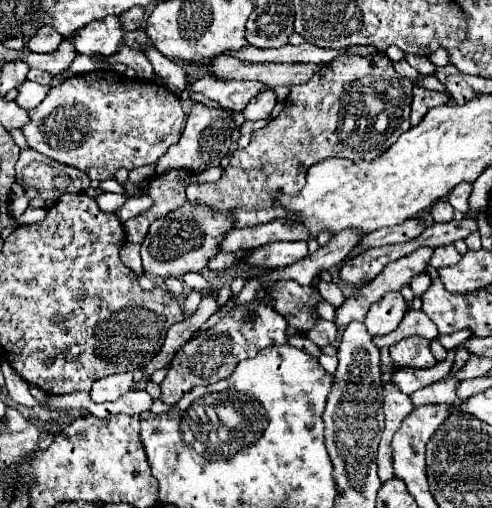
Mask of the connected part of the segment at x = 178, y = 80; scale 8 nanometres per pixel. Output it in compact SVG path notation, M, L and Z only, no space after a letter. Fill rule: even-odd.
M146 48L144 54L146 54L148 62L154 66L156 76L160 76L168 86L176 86L180 90L186 90L188 80L186 80L186 72L182 66L178 66L176 62L162 56L156 48Z

